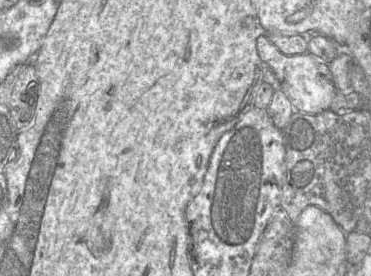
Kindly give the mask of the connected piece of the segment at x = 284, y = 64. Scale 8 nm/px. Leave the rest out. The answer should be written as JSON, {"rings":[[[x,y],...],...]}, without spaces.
{"rings":[[[264,34],[257,38],[256,46],[261,61],[273,71],[281,84],[281,90],[296,112],[316,114],[330,109],[337,88],[329,66],[325,62],[308,52],[285,55]]]}

